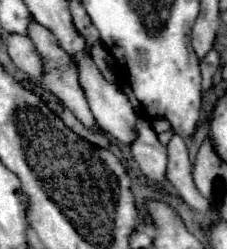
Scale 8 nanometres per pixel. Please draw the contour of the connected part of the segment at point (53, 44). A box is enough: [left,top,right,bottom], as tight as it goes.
[28,21,98,129]

